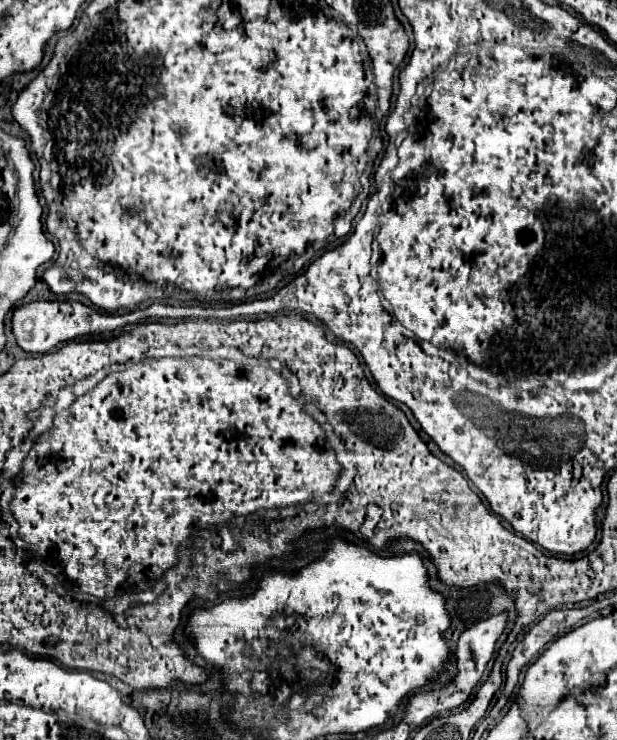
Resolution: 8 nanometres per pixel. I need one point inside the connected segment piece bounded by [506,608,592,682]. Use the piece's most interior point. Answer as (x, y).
(556, 621)

